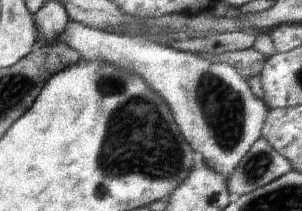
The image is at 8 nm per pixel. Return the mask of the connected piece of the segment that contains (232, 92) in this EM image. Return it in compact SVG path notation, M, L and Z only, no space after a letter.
M71 19L56 42L65 42L75 48L84 62L103 60L139 74L139 78L143 78L143 82L169 106L179 132L193 148L195 156L225 180L231 178L241 158L261 136L268 108L253 94L245 78L229 64L211 62L197 54L161 46L145 38L87 28Z

